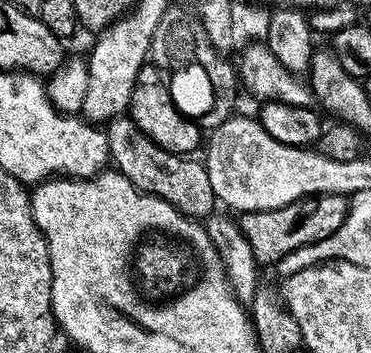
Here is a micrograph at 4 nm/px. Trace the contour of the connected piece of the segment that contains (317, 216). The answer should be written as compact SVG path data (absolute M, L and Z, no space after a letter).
M320 194L310 198L298 198L285 208L258 210L252 214L243 214L238 219L239 227L245 232L253 248L253 256L260 264L276 264L287 253L305 245L317 244L332 236L345 223L349 202L342 194Z

